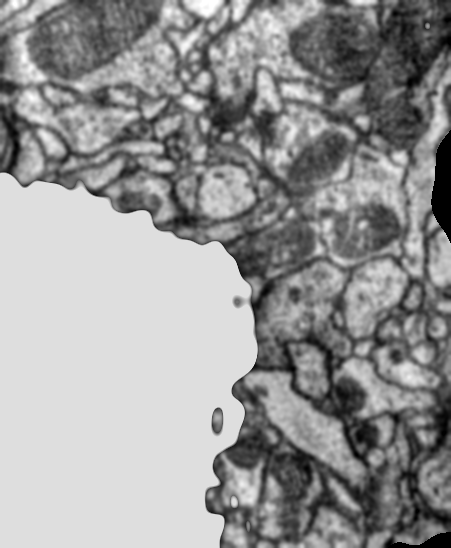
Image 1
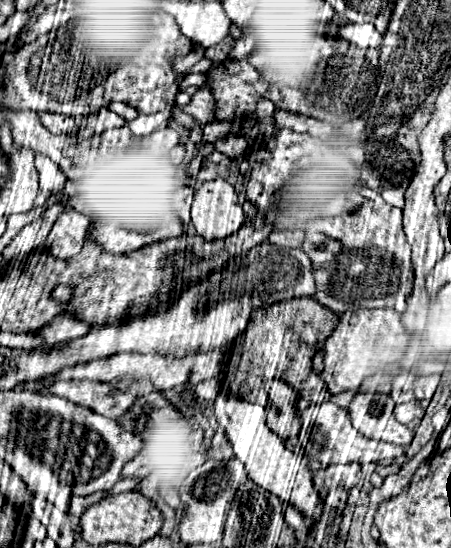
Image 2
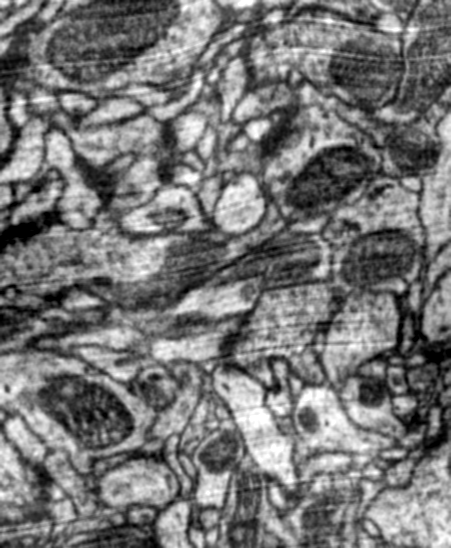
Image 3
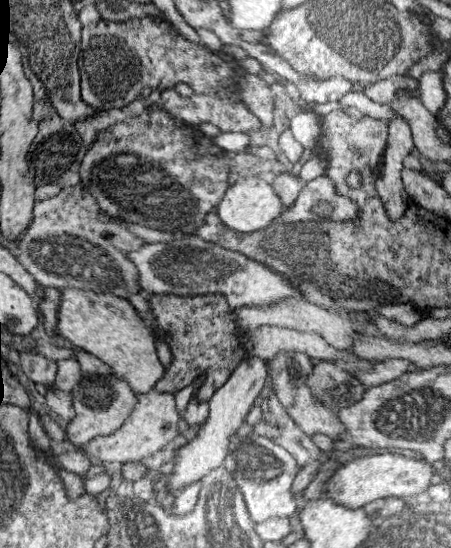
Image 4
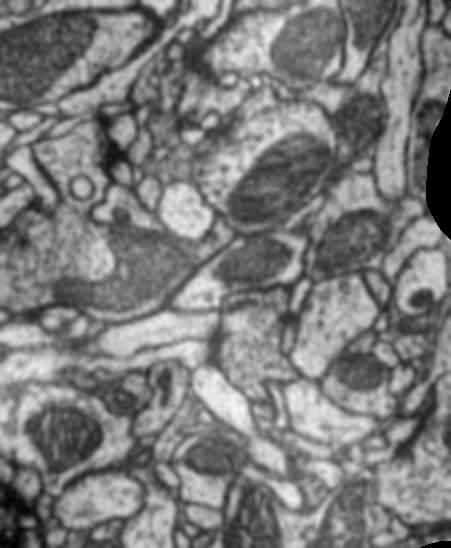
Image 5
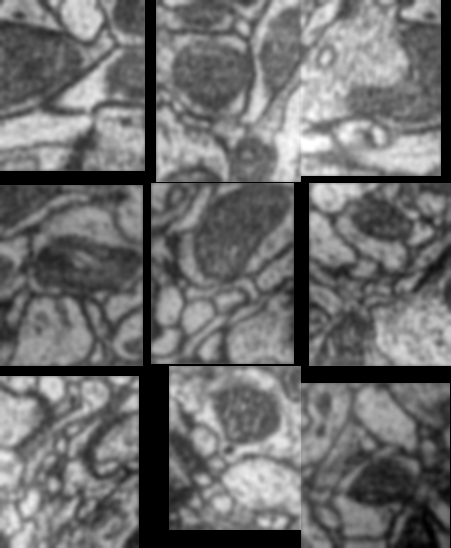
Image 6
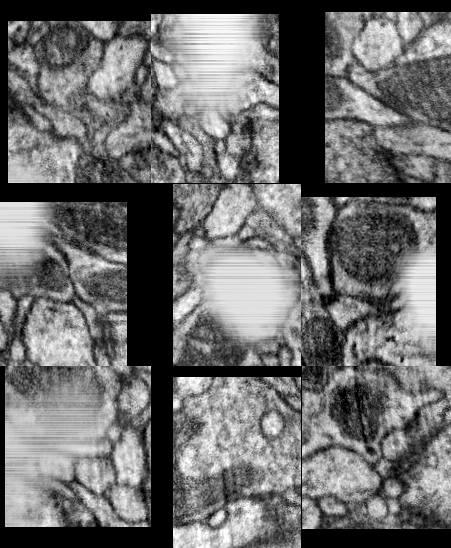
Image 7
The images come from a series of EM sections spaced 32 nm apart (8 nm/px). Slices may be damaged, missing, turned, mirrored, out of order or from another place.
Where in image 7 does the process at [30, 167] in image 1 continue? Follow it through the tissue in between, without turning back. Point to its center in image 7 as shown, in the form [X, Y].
[98, 476]

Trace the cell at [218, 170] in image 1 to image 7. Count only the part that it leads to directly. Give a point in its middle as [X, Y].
[379, 44]

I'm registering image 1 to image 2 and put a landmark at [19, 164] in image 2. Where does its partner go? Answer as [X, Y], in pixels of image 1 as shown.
[24, 138]

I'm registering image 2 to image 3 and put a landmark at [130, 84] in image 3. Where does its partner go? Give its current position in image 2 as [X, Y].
[109, 100]

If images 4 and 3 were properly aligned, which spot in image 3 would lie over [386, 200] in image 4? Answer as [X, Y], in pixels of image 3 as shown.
[87, 210]

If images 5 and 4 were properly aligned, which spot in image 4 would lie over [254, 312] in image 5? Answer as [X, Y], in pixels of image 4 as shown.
[195, 318]

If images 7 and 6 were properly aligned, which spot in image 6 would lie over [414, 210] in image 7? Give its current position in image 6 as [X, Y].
[184, 34]

